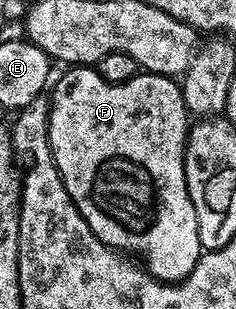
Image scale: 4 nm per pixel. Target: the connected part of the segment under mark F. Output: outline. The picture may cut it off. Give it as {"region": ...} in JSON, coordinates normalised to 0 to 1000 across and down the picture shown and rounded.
{"region":[[[373,210],[275,230],[246,265],[225,265],[229,291],[220,275],[203,301],[203,450],[305,657],[445,793],[534,825],[589,819],[619,880],[665,909],[775,909],[831,864],[864,809],[831,735],[831,670],[814,670],[788,589],[797,369],[767,272],[733,249],[614,230],[525,269],[458,269],[411,220]]]}

